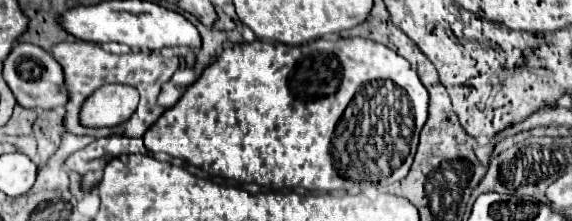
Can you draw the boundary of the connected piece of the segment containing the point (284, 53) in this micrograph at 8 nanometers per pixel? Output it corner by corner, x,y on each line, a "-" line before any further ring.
319,38
319,40
307,42
307,44
303,44
303,46
287,46
287,44
281,44
281,42
267,42
267,40
241,42
241,44
235,44
235,46
227,48
227,50
223,50
221,56
219,56
215,62
211,62
211,64
203,70
203,74
185,90
185,94
179,98
179,102
177,102
173,108
165,110
165,112
159,116
159,120
145,132
143,140
145,140
145,146
149,148
149,152
165,152
165,154
169,154
169,156
173,156
173,158
179,158
179,160
185,162
185,164
193,164
193,166
205,170
205,172
211,174
211,176
225,176
225,178
231,178
231,180
237,180
237,182
255,182
255,184
267,186
267,188
297,188
297,186
299,186
299,188
305,188
305,190
321,190
321,192
341,190
341,186
343,186
341,180
343,180
343,178
341,178
341,176
335,172
335,168
333,168
331,152
333,152
335,162
337,162
337,160
341,162
343,174
347,176
347,180
351,180
351,184
363,184
363,180
365,180
365,168
363,168
363,162
361,162
361,160
357,162
353,154
341,154
341,150
343,150
343,148
339,148
339,146
341,146
341,142
339,142
341,136
337,136
335,120
341,120
348,104
354,99
355,92
357,92
363,84
365,84
363,88
373,88
373,82
367,84
367,80
385,80
385,78
395,80
395,84
399,84
399,86
407,92
407,96
409,96
409,100
411,100
411,110
413,110
413,120
415,120
415,132
421,132
421,128
423,128
423,124
425,124
425,120
427,120
427,90
423,88
423,84
421,84
421,80
417,78
417,74
415,74
415,70
411,68
411,64
409,64
403,56
391,52
387,46
383,46
383,44
379,44
379,42
373,42
373,40
365,40
365,38
339,38
339,40

